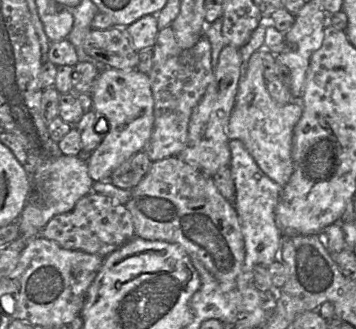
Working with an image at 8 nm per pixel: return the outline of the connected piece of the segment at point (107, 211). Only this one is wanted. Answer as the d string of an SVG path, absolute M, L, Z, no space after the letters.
M90 191L77 201L72 210L52 217L39 236L56 242L64 249L82 251L105 258L134 238L135 229L130 212L125 205Z

